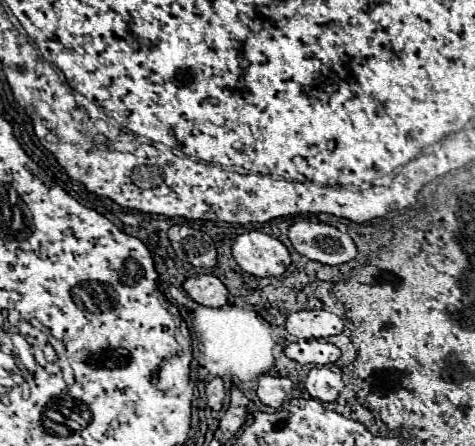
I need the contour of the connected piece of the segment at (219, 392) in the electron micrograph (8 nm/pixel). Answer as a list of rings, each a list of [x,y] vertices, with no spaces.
[[[212,378],[206,384],[206,398],[208,398],[208,406],[212,410],[222,408],[222,400],[224,400],[224,382],[222,382],[222,378]]]

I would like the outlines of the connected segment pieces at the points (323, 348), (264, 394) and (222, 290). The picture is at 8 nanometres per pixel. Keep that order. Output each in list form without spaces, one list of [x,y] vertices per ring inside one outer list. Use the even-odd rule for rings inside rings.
[[[298,340],[284,348],[286,356],[300,364],[332,364],[340,358],[340,350],[326,340]]]
[[[264,374],[258,378],[258,398],[266,406],[280,408],[284,404],[284,398],[290,394],[292,386],[294,384],[290,378],[278,378],[278,376]]]
[[[194,274],[186,278],[184,290],[202,306],[222,308],[228,302],[228,288],[214,274]]]

